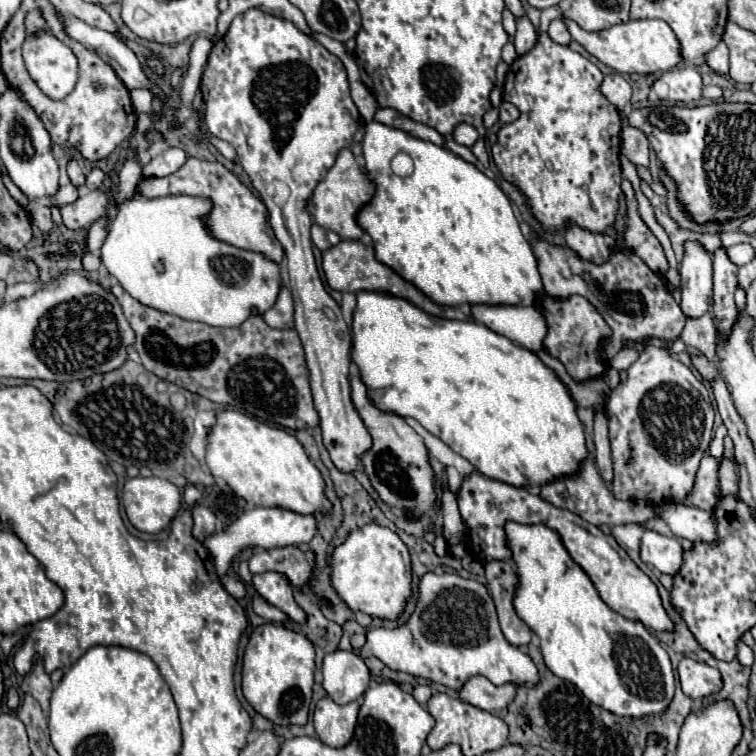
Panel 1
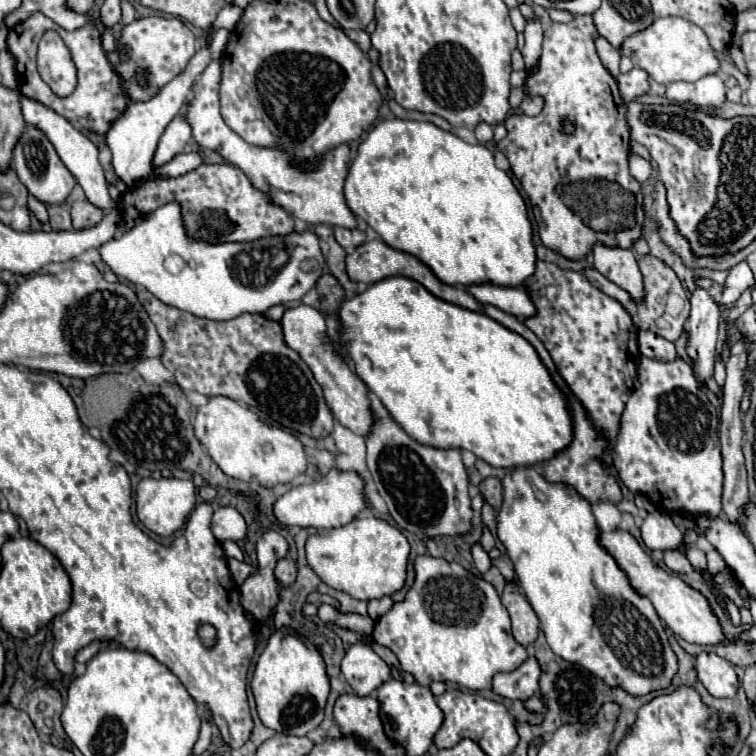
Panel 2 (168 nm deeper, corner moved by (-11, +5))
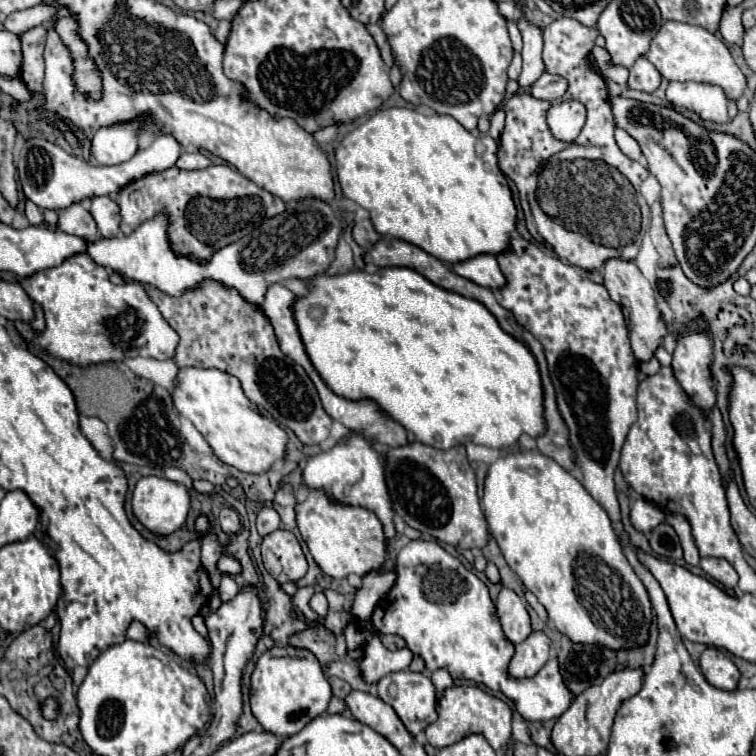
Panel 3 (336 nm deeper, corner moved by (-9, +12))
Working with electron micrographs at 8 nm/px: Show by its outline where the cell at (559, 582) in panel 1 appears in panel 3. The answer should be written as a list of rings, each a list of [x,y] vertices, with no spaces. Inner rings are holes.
[[[525,450],[519,452],[507,452],[501,458],[497,458],[489,470],[487,470],[487,478],[485,478],[485,490],[483,490],[483,500],[481,504],[485,504],[485,518],[489,522],[489,530],[495,536],[501,554],[505,556],[509,568],[519,576],[519,580],[537,596],[537,600],[545,606],[549,622],[569,640],[577,642],[577,644],[601,644],[605,648],[613,648],[613,652],[619,650],[631,650],[631,648],[643,648],[649,642],[649,628],[651,628],[651,620],[653,620],[653,612],[651,612],[651,600],[649,594],[643,586],[643,582],[639,580],[639,576],[633,572],[631,564],[627,562],[627,556],[619,544],[619,538],[613,530],[613,524],[609,520],[609,516],[605,514],[605,510],[599,506],[599,502],[595,502],[591,498],[591,494],[579,484],[579,480],[569,474],[565,468],[561,468],[555,460],[551,460],[549,456],[543,456],[541,452],[531,454]]]

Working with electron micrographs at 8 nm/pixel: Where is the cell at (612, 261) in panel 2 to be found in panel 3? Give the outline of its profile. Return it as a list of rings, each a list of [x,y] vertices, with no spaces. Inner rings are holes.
[[[609,258],[603,264],[603,276],[605,276],[605,288],[611,294],[611,300],[615,300],[623,308],[623,316],[627,320],[627,330],[631,338],[633,354],[639,362],[649,360],[653,356],[653,350],[663,342],[667,328],[661,318],[661,310],[657,306],[657,290],[651,286],[651,282],[641,274],[639,266],[633,260],[623,258]]]

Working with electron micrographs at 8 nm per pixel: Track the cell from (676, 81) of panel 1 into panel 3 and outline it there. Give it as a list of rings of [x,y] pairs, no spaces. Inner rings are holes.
[[[669,82],[667,100],[675,108],[689,108],[703,120],[727,122],[727,96],[715,84],[697,82]]]

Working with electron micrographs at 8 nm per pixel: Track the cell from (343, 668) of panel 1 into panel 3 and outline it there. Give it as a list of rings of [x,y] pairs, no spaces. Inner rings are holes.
[[[373,632],[369,636],[369,640],[361,646],[361,658],[359,658],[361,678],[367,684],[375,684],[391,672],[407,670],[407,666],[411,664],[411,658],[413,658],[413,654],[407,648],[395,650],[395,652],[387,650],[381,644],[377,632]]]

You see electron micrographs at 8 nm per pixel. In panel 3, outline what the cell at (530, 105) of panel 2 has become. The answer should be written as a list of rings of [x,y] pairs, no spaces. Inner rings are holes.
[[[541,74],[541,78],[531,86],[531,96],[537,100],[557,100],[565,94],[567,80],[555,74]]]

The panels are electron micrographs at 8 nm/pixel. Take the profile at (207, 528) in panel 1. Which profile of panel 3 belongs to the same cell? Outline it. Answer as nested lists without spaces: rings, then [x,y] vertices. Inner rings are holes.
[[[221,508],[221,512],[219,512],[219,526],[227,534],[237,534],[241,530],[241,522],[239,522],[237,512],[233,508]]]

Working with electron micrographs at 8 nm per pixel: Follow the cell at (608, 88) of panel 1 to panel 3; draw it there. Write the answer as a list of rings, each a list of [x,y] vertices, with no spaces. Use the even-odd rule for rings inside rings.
[[[641,56],[629,68],[629,82],[627,82],[629,88],[641,90],[641,92],[653,92],[659,88],[659,84],[661,84],[661,74],[645,56]]]

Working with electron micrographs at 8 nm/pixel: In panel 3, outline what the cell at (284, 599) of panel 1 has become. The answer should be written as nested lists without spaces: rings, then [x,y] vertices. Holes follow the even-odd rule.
[[[275,530],[273,534],[265,536],[261,554],[263,564],[279,584],[299,580],[307,572],[307,560],[301,552],[301,546],[295,534],[287,530]]]

